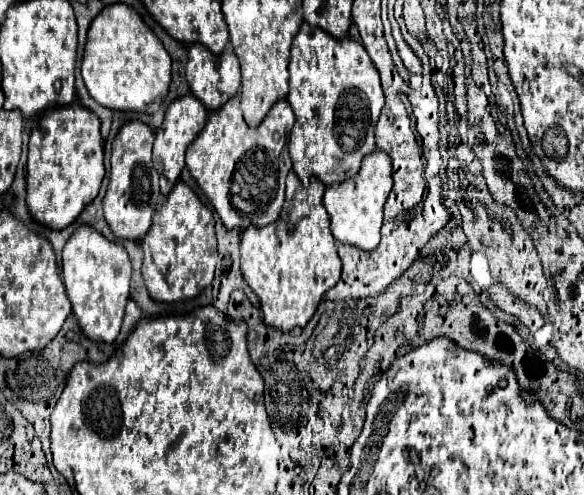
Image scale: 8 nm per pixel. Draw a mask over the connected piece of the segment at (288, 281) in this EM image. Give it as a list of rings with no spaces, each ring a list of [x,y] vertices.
[[[289,172],[281,216],[265,228],[249,226],[241,234],[241,272],[245,274],[245,282],[261,302],[263,322],[281,332],[305,328],[325,292],[341,278],[341,260],[329,228],[329,214],[323,206],[323,192],[325,186],[321,180],[311,180],[303,186]]]

